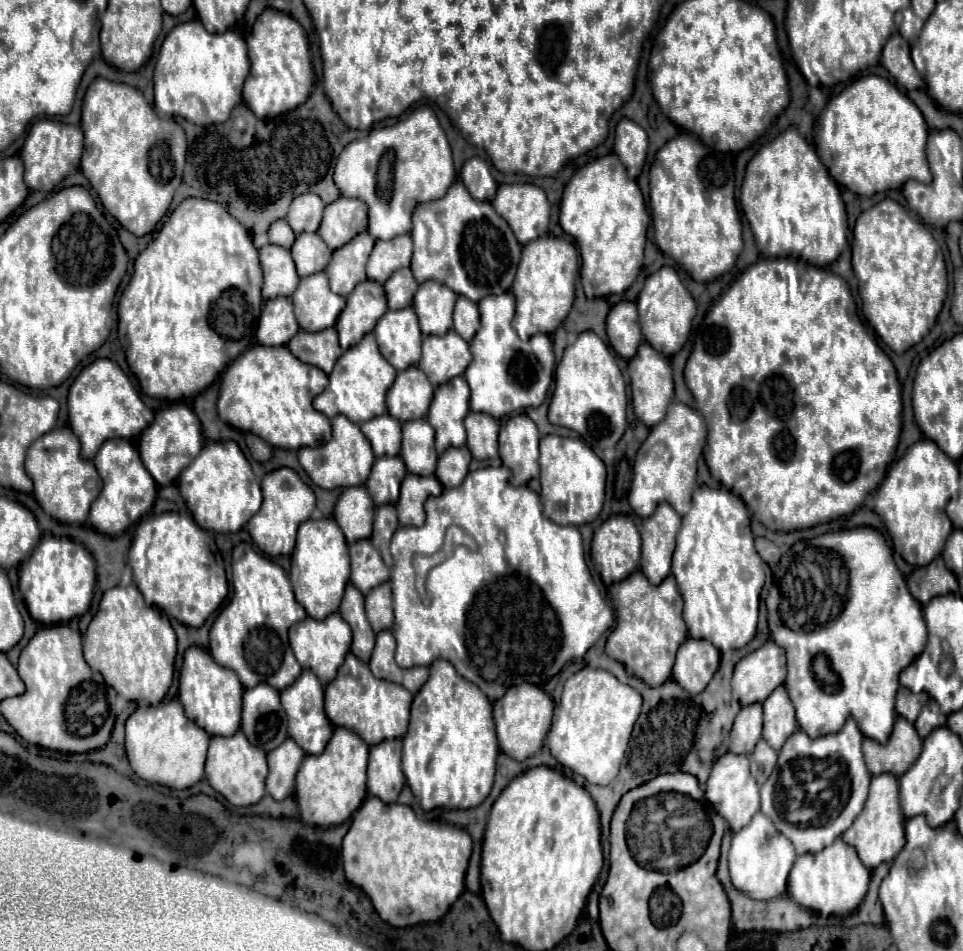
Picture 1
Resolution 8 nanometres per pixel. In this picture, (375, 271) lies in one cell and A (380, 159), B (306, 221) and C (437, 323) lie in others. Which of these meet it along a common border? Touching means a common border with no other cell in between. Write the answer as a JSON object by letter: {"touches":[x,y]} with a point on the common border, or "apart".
{"A":{"touches":[393,237]},"B":"apart","C":"apart"}

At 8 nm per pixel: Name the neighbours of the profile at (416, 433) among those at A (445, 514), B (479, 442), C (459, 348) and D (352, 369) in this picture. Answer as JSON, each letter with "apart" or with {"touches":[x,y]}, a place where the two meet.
{"A":"apart","B":"apart","C":"apart","D":"apart"}

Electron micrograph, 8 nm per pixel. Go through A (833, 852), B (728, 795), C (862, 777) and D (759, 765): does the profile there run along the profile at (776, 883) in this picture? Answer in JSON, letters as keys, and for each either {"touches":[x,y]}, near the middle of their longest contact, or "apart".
{"A":{"touches":[788,874]},"B":{"touches":[747,824]},"C":{"touches":[780,831]},"D":"apart"}

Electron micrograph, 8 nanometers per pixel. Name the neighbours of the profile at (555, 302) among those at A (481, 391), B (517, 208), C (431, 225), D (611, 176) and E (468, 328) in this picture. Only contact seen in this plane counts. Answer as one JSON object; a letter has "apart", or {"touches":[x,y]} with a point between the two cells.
{"A":{"touches":[514,322]},"B":{"touches":[536,239]},"C":{"touches":[516,268]},"D":{"touches":[579,258]},"E":"apart"}

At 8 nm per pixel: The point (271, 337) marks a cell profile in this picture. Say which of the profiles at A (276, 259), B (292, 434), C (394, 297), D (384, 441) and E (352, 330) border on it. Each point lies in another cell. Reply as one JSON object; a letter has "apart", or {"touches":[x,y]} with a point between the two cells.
{"A":{"touches":[277,296]},"B":{"touches":[270,346]},"C":"apart","D":"apart","E":"apart"}

